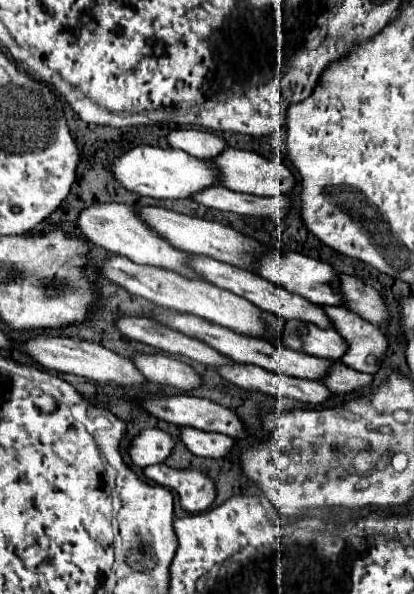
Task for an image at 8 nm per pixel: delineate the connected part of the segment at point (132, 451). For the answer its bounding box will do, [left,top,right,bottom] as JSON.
[127,429,175,467]

